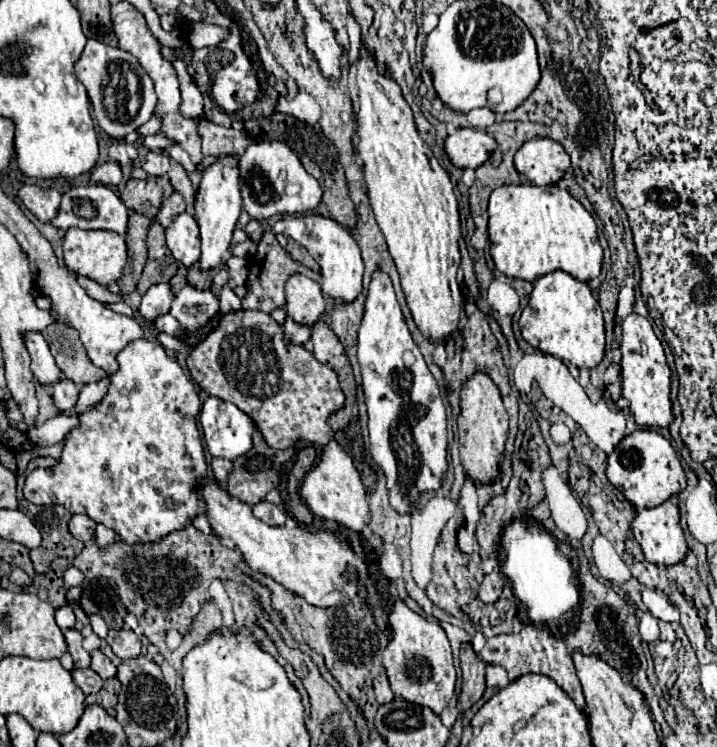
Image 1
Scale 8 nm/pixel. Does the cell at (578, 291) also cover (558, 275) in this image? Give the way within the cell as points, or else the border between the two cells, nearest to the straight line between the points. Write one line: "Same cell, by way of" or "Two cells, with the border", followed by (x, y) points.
Same cell, by way of (568, 284)

